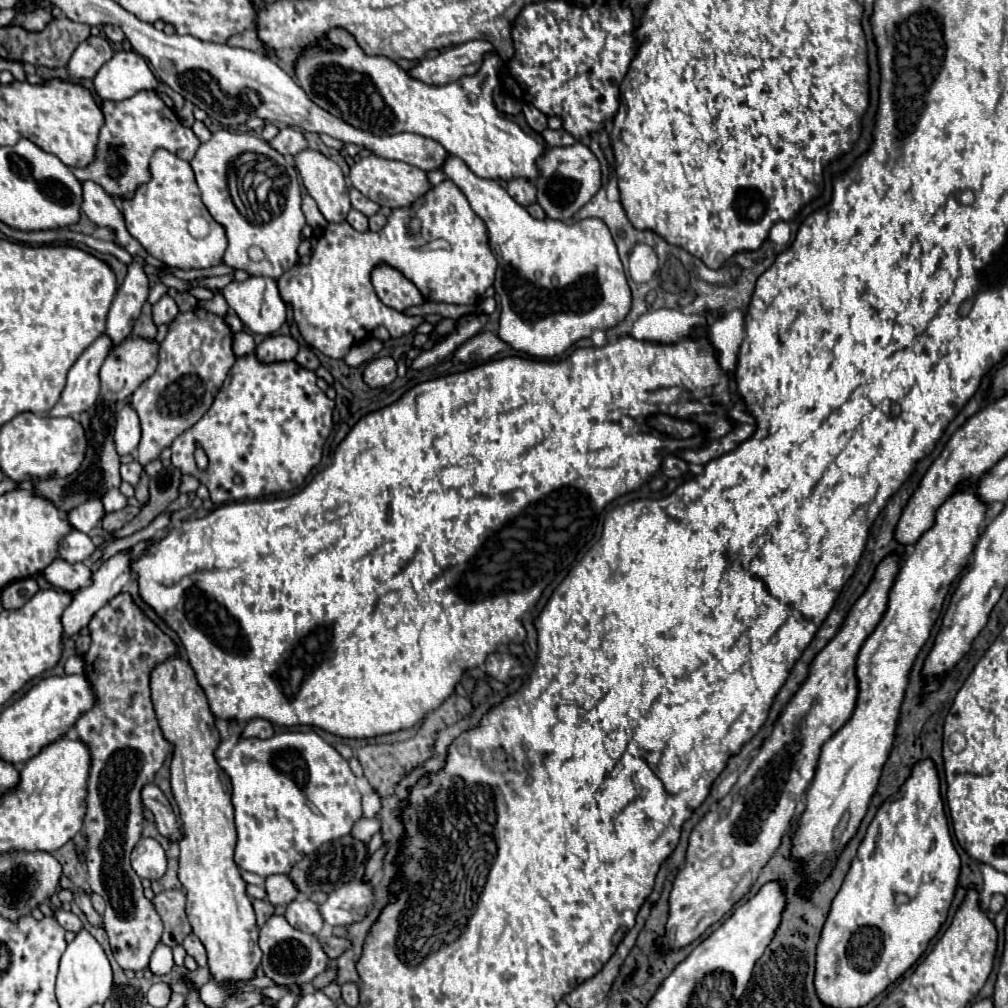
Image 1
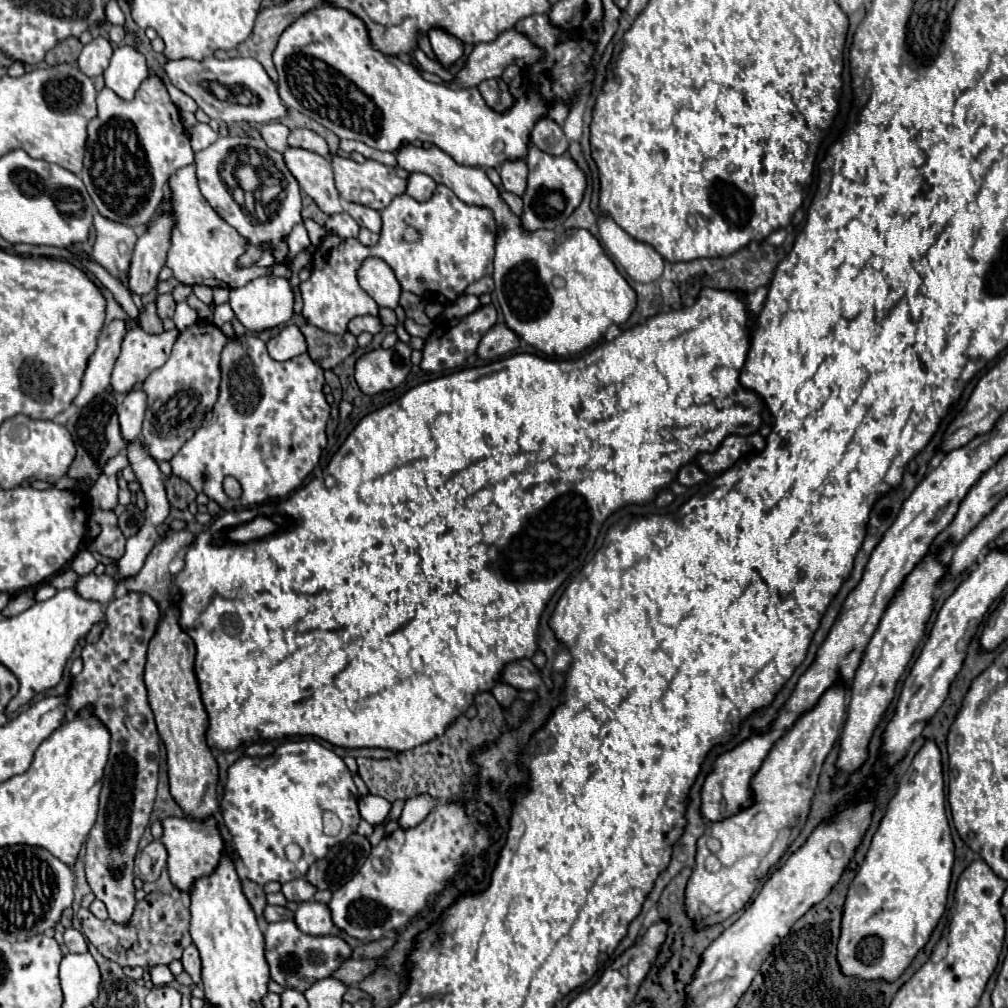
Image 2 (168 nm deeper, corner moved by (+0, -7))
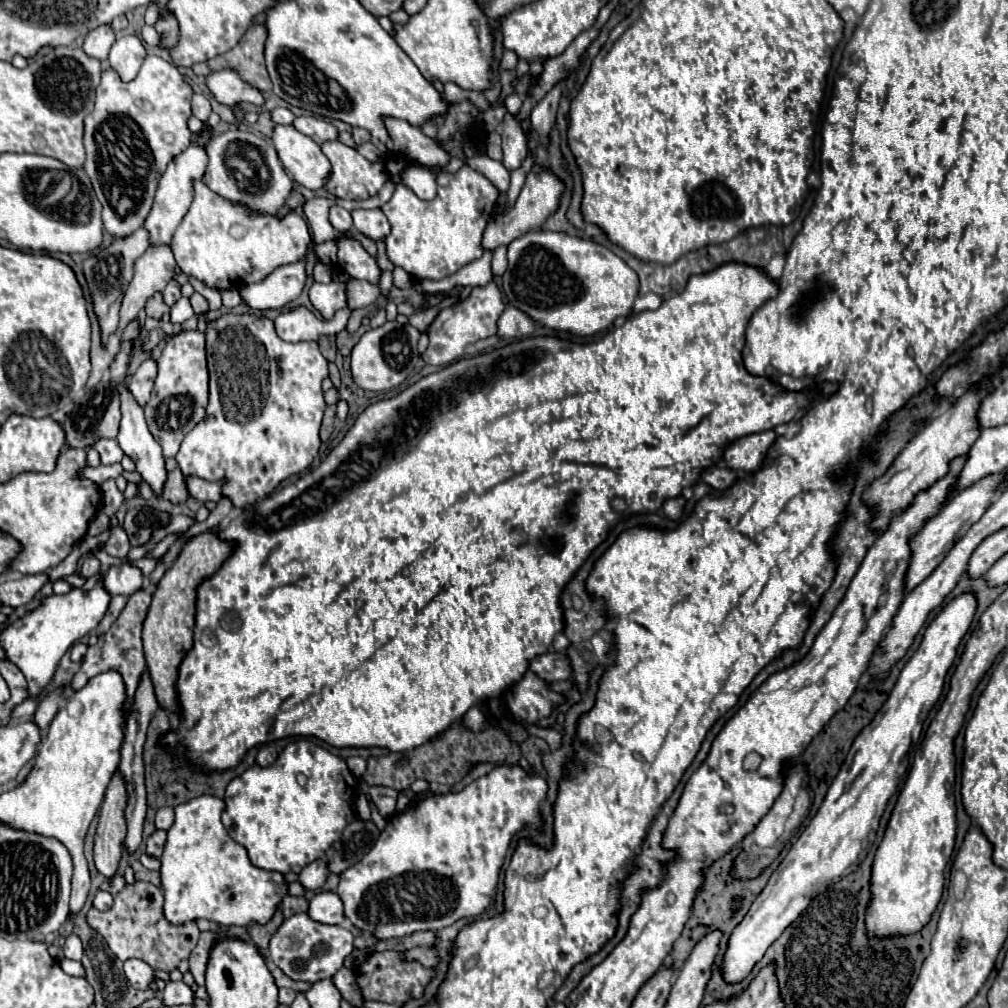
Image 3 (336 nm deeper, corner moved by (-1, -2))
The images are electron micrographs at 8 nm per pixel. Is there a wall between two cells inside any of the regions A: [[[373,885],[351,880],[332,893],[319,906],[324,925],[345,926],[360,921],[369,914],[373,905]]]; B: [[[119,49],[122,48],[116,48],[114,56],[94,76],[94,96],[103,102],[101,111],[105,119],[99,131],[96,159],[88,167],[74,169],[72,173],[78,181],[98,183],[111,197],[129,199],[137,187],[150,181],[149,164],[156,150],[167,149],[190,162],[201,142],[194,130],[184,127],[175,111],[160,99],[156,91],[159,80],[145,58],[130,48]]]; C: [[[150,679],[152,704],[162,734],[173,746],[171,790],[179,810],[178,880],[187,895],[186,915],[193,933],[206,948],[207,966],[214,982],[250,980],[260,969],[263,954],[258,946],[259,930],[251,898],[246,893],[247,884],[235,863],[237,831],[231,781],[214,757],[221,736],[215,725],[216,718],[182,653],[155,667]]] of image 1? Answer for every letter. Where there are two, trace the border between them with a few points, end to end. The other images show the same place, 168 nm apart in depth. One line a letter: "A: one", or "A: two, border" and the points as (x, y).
A: one
B: two, border (155, 90), (138, 90), (127, 98), (105, 100), (103, 102)
C: one

